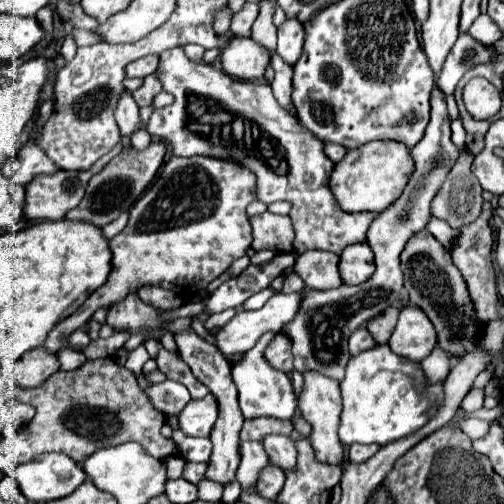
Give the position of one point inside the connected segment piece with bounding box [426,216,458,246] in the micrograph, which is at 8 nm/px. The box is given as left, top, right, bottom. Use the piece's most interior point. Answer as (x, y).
(441, 230)

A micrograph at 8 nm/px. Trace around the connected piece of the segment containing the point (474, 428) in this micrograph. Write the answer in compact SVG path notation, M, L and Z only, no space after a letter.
M468 418L464 422L460 422L460 428L462 432L466 432L466 436L470 436L472 440L476 438L484 438L488 434L488 428L490 424L486 420L478 420L478 418Z

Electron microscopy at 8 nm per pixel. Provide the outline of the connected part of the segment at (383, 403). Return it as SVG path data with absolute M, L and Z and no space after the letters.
M388 344L364 350L348 360L346 376L340 382L342 414L338 438L342 444L388 444L422 428L438 412L436 390L442 382L428 386L418 362L410 362L390 350Z

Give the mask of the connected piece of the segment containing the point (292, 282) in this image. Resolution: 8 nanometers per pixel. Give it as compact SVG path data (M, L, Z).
M290 272L286 278L284 278L284 286L282 286L282 292L284 294L292 294L292 292L300 292L304 290L304 280L300 280L300 276L296 276L294 272Z

